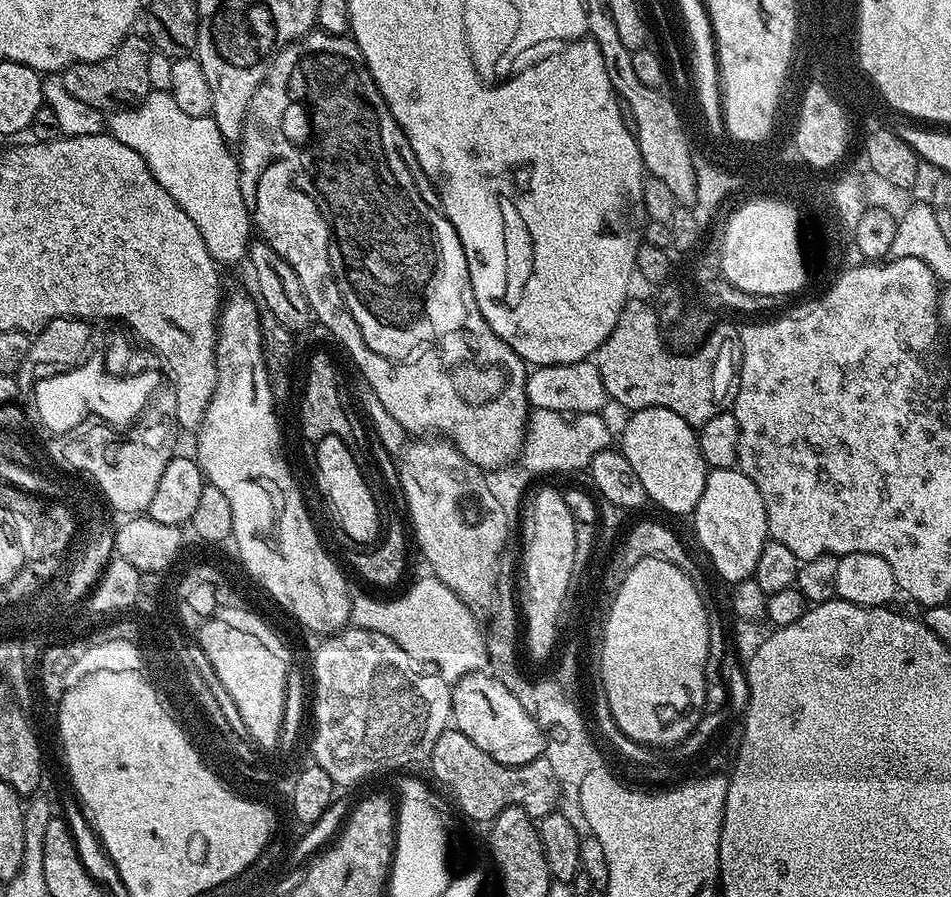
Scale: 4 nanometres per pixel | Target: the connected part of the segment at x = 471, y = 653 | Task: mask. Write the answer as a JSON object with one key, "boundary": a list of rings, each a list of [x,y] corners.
{"boundary":[[[427,578],[420,580],[409,592],[401,594],[397,600],[375,600],[372,596],[353,595],[352,598],[352,619],[351,623],[358,628],[368,628],[378,634],[386,634],[406,654],[410,654],[417,662],[429,660],[431,667],[440,673],[442,679],[449,682],[459,681],[461,678],[470,675],[472,672],[479,672],[488,663],[487,646],[485,644],[485,633],[476,625],[473,609],[463,604],[441,580]]]}

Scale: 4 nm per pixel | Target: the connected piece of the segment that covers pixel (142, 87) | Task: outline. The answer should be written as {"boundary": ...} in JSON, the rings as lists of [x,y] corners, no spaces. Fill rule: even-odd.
{"boundary":[[[130,34],[104,60],[93,64],[72,64],[62,75],[66,90],[86,102],[86,106],[101,110],[117,110],[137,105],[153,91],[149,77],[149,63],[154,51],[153,45],[144,36]]]}

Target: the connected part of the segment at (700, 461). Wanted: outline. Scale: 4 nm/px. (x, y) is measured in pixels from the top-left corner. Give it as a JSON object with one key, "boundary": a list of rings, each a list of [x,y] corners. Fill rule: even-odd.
{"boundary":[[[638,408],[631,413],[624,432],[618,436],[618,448],[626,462],[630,462],[634,474],[638,474],[642,490],[646,490],[651,503],[668,512],[691,514],[696,511],[709,469],[700,453],[698,432],[693,425],[678,418],[674,410]]]}

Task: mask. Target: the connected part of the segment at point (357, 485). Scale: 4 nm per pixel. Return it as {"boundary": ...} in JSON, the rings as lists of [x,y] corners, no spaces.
{"boundary":[[[327,436],[315,441],[316,472],[320,475],[320,484],[332,503],[332,512],[336,515],[341,530],[356,543],[356,546],[368,546],[381,535],[382,523],[374,495],[370,494],[370,488],[360,469],[360,460],[352,453],[352,446],[340,436]]]}

